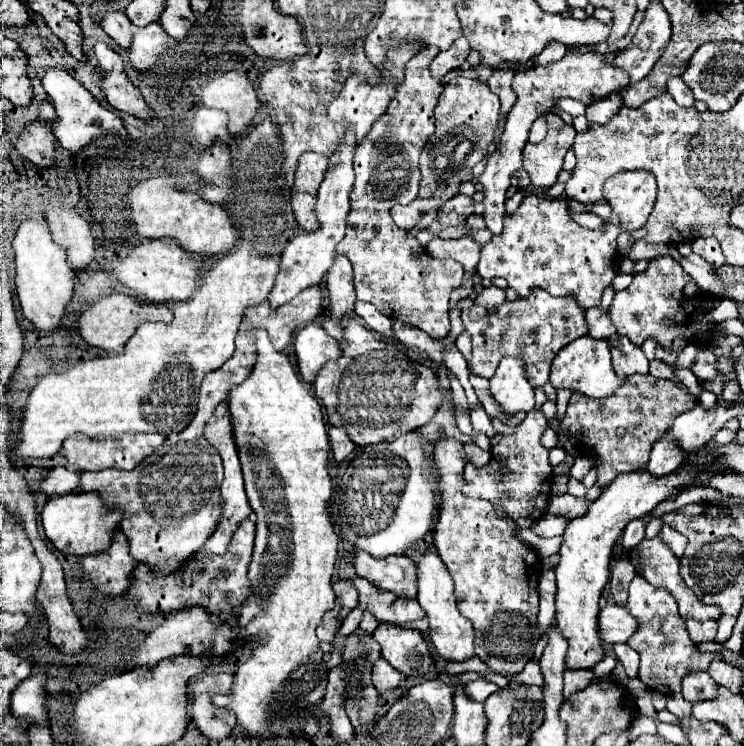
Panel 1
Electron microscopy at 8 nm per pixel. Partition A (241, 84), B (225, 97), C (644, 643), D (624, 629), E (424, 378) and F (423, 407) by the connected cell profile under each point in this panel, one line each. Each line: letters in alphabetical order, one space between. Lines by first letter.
A B
C
D
E F

